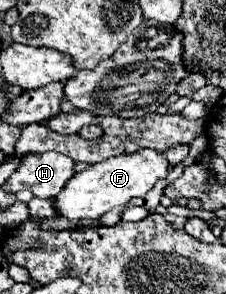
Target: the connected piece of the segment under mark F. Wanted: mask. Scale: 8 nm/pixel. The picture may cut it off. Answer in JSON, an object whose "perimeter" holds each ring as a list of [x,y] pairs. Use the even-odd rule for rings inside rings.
{"perimeter":[[[141,149],[137,153],[125,153],[95,163],[85,171],[69,179],[67,187],[57,195],[55,209],[67,219],[99,219],[113,207],[127,205],[135,197],[143,197],[159,179],[169,175],[169,161],[165,153],[153,149]]]}

